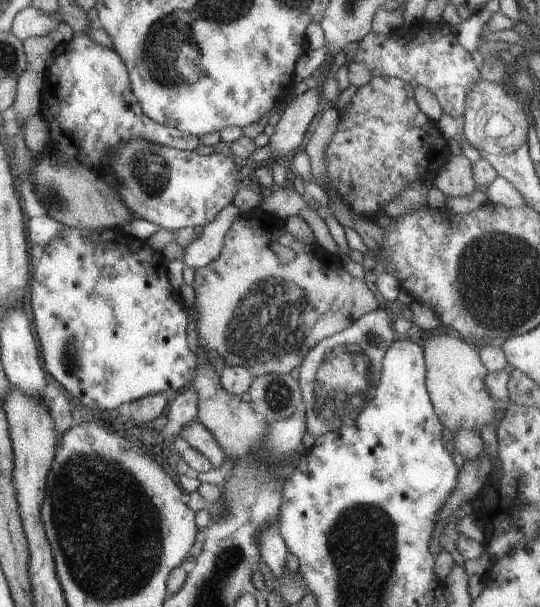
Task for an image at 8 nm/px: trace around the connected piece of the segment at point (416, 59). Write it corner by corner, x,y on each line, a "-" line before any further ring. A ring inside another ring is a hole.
419,22
418,26
412,25
408,29
398,29
390,36
370,31
365,37
359,40
358,52
353,56
352,62
361,62
374,77
396,77
407,82
410,86
426,86
437,98
443,112
461,121
465,113
465,98
468,91
475,86
481,78
479,66
474,63
470,54
454,38
447,28
439,26
426,26
426,22

